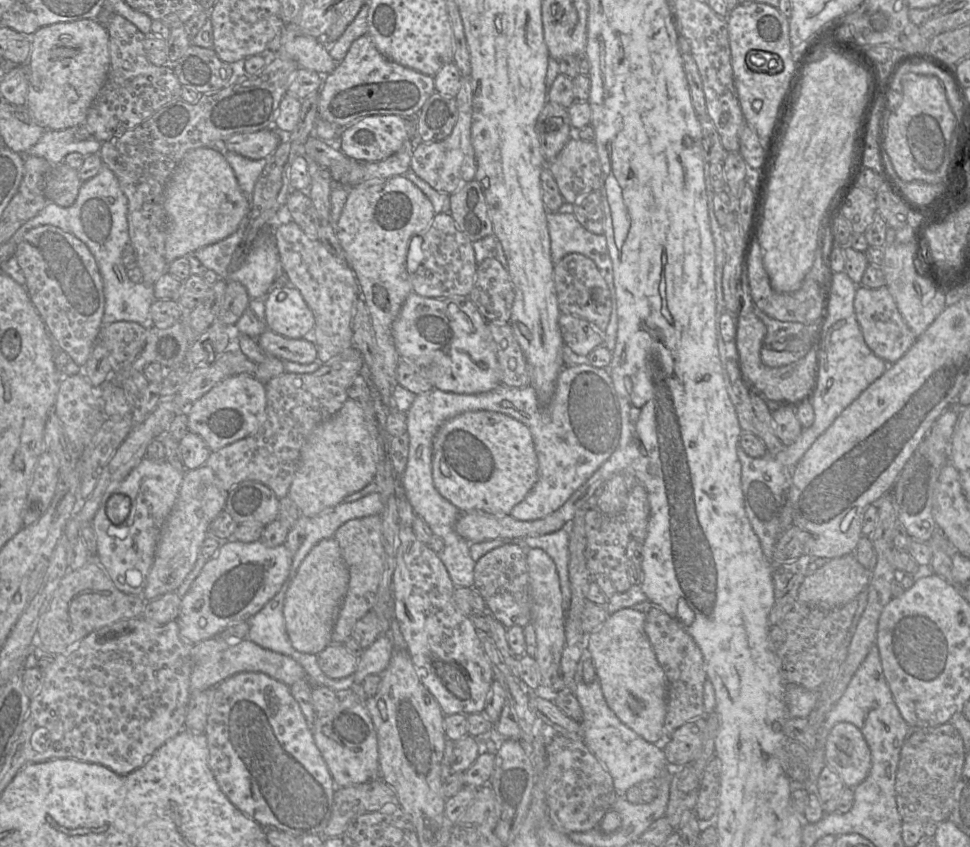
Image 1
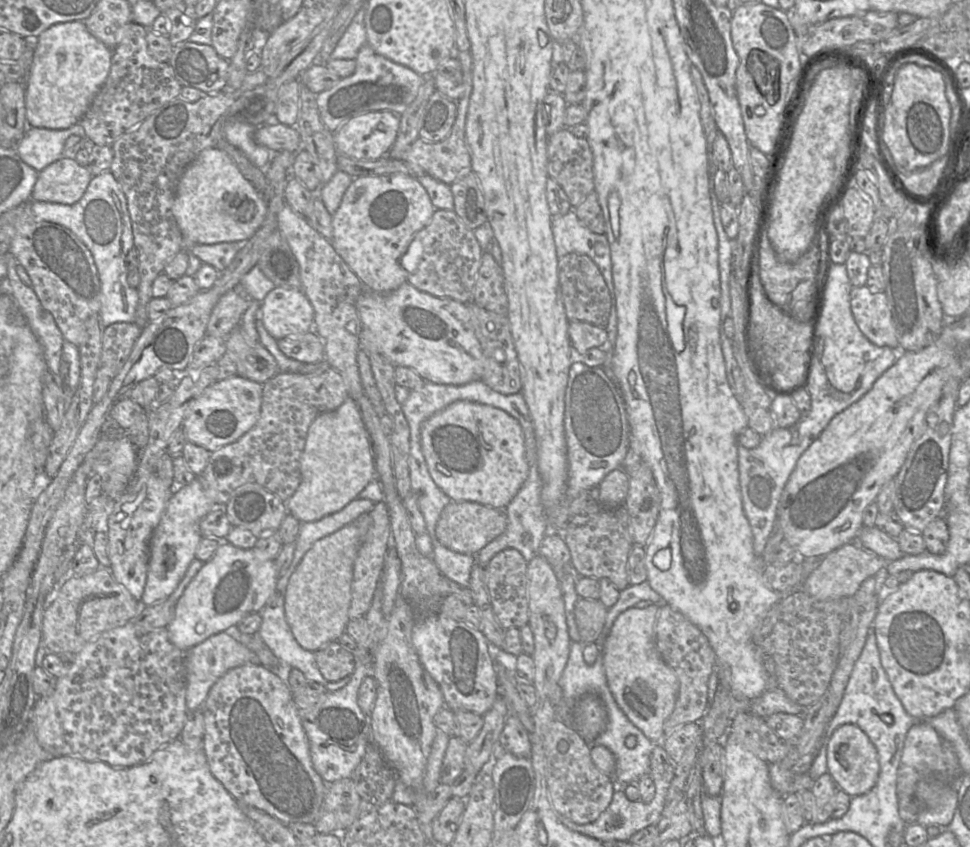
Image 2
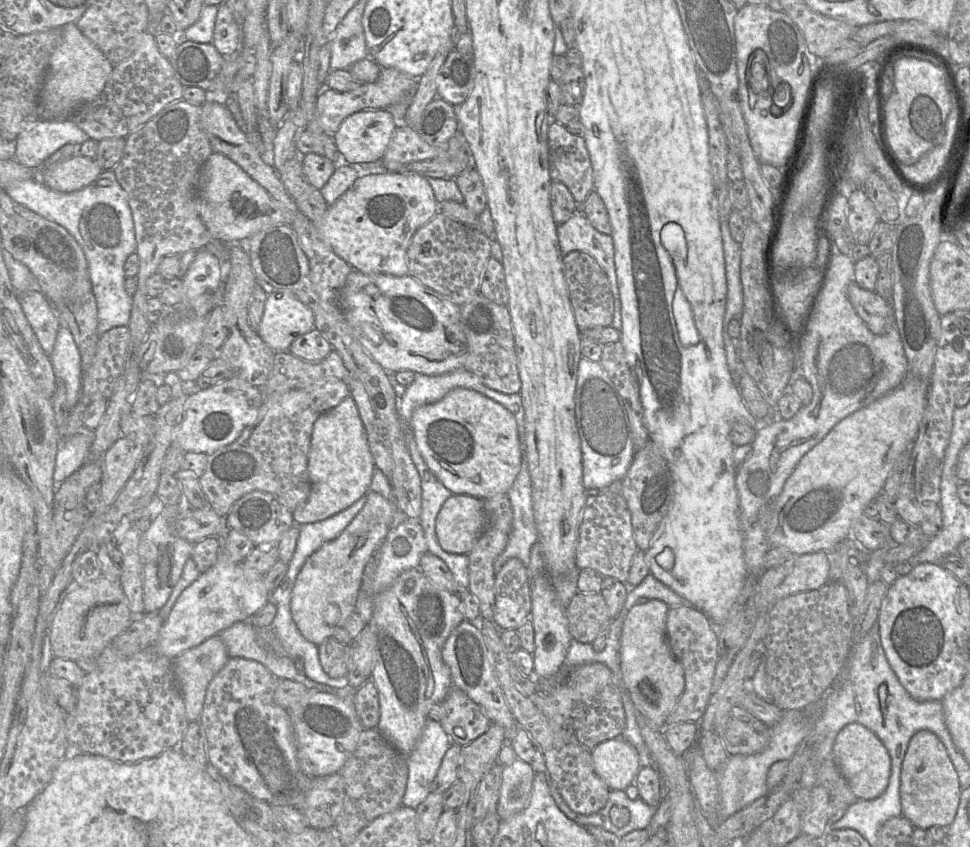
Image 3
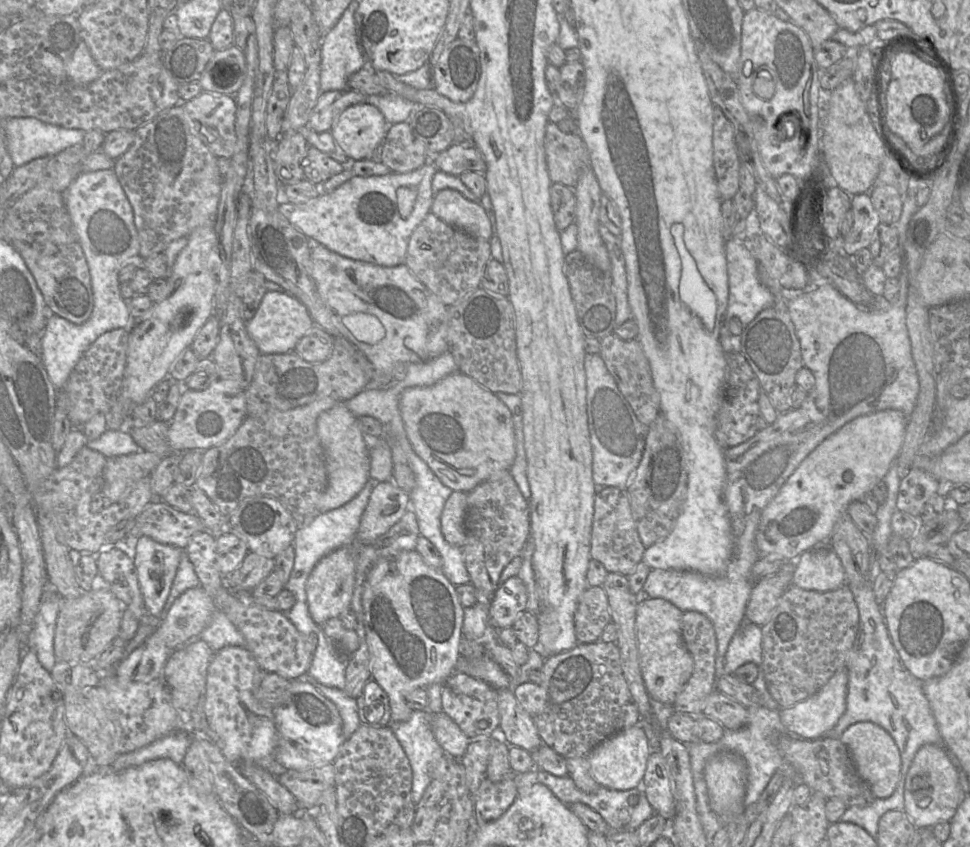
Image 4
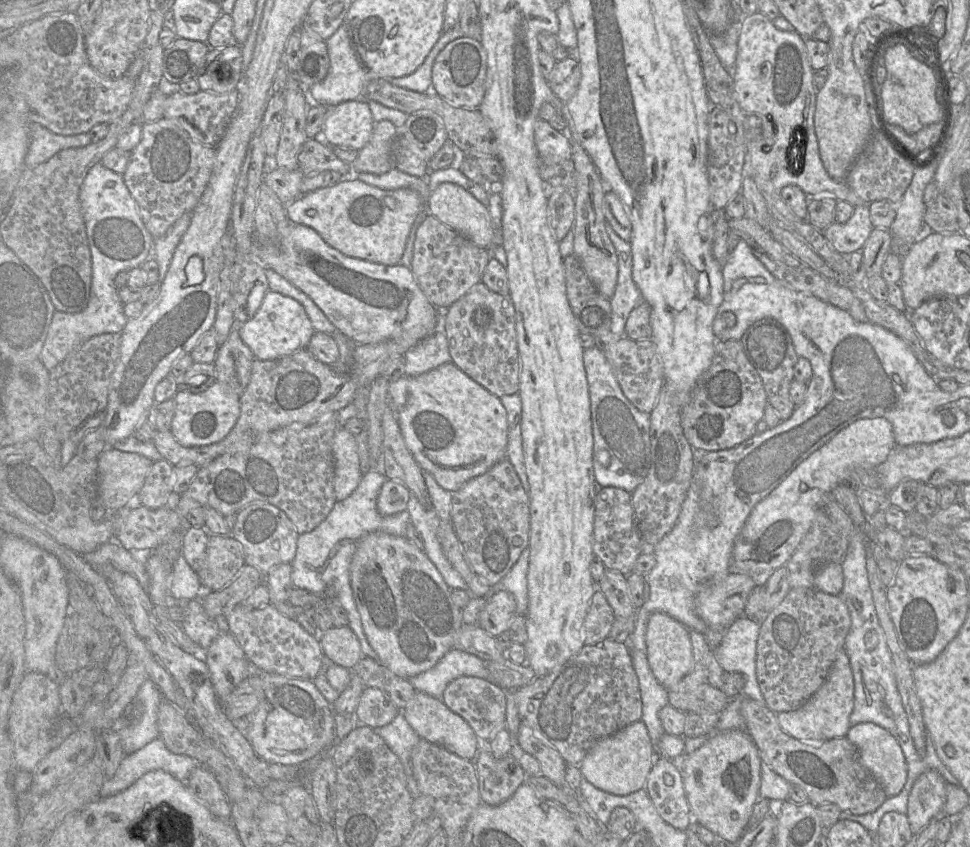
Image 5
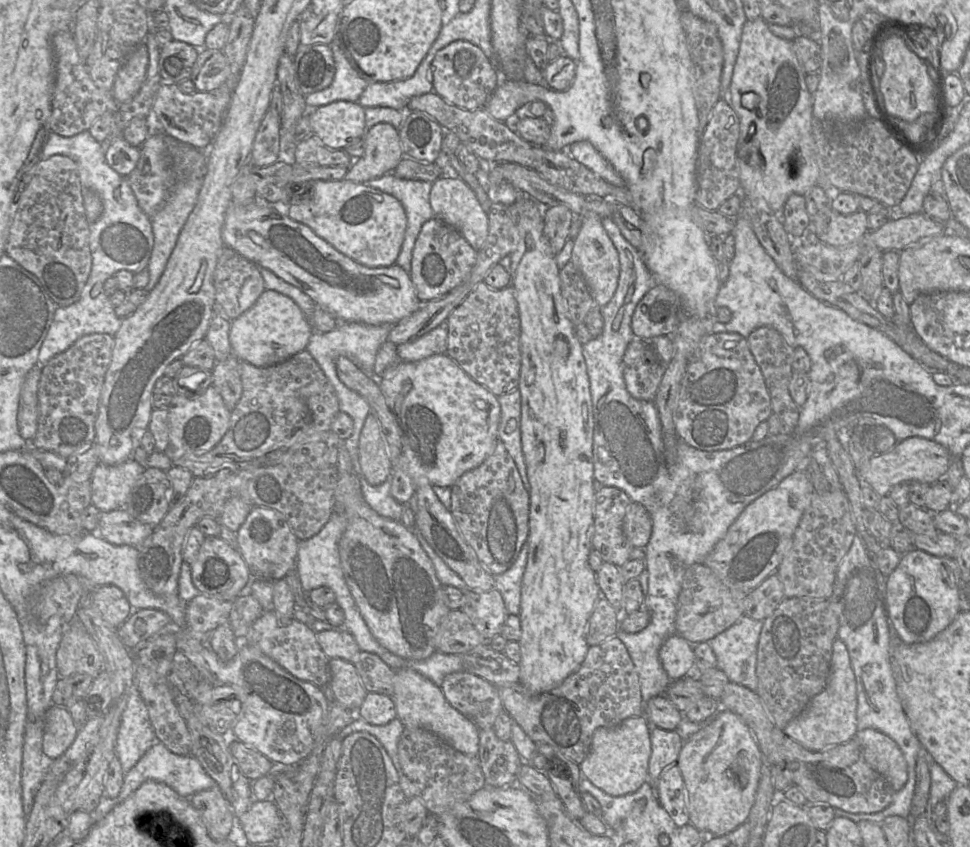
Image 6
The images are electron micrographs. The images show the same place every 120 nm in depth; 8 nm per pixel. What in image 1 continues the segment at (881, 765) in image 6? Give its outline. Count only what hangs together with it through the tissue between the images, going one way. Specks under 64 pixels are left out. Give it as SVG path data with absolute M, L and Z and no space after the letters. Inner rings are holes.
M848 722L837 723L825 742L825 766L838 774L847 788L863 782L871 768L870 749L860 732Z

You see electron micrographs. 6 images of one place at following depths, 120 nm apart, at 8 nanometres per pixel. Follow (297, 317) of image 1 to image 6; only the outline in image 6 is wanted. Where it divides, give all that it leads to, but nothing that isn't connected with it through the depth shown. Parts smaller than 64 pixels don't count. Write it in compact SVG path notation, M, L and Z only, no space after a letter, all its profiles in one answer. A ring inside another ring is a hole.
M265 289L252 306L231 320L232 354L256 367L273 365L306 350L313 329L302 309L288 296Z

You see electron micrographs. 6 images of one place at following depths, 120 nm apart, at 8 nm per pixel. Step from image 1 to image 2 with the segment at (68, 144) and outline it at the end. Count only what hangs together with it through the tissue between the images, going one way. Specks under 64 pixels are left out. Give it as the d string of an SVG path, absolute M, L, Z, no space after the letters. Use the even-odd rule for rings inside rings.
M76 123L75 125L67 129L47 129L28 127L23 137L17 142L15 147L20 158L32 167L35 171L39 172L46 168L51 163L64 158L74 158L76 153L81 149L91 150L96 145L89 138L87 138L83 127ZM71 135L77 135L81 137L81 141L77 143L72 149L65 150L65 142Z

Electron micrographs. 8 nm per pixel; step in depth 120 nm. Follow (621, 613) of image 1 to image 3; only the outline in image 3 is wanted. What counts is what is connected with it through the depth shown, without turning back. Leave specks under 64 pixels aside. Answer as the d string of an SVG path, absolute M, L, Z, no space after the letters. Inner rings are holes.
M659 599L635 604L627 613L620 638L623 681L636 707L657 728L664 729L670 713L685 689L683 666L670 649L666 631L669 606Z

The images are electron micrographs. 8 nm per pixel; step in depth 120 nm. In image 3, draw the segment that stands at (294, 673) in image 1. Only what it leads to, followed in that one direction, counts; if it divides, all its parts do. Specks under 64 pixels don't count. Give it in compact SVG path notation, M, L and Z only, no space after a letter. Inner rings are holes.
M217 634L200 645L183 652L173 660L173 672L182 693L186 717L189 722L199 720L207 688L214 676L226 665L229 658L223 640Z

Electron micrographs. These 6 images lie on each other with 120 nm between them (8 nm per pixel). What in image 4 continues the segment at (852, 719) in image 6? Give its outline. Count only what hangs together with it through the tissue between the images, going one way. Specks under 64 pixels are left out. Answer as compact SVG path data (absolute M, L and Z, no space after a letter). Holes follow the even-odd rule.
M846 667L839 668L828 682L813 696L789 708L780 708L780 719L788 731L806 739L818 739L824 736L838 722L846 708L848 672Z

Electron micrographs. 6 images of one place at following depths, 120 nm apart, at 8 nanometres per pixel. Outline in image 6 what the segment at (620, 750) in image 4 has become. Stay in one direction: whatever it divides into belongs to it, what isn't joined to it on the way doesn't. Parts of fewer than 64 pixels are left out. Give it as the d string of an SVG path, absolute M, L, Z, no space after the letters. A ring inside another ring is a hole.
M644 715L627 718L613 727L597 728L589 752L579 764L581 775L611 796L634 793L648 781L648 763L651 755L650 729L651 725Z

